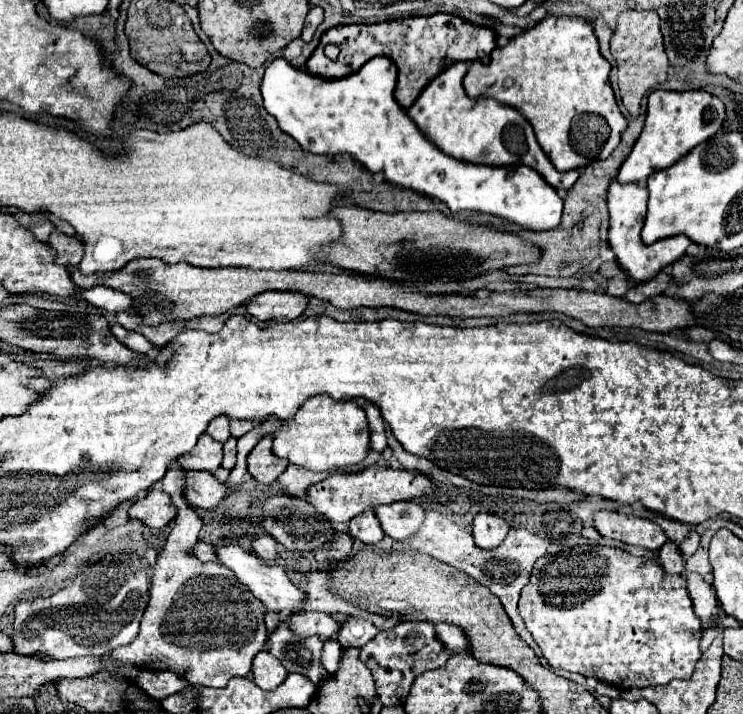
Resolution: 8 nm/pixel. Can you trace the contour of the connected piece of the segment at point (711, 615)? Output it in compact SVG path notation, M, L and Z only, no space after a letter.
M688 573L686 579L688 579L688 591L692 597L694 613L702 621L702 627L718 625L720 623L718 597L716 597L716 591L712 589L712 585L708 585L702 579L702 575L698 575L698 573Z

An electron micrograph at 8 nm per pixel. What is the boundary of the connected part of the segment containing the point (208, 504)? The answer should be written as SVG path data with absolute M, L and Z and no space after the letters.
M188 471L184 479L184 499L192 507L214 509L226 495L226 485L208 471Z

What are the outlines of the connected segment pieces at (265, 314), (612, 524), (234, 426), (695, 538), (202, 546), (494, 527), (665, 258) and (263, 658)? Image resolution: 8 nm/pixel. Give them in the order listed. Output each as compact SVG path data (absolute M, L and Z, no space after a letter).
M266 291L246 301L244 307L252 317L258 317L262 321L268 321L268 319L292 321L302 315L302 311L306 309L306 303L308 303L308 297L298 295L298 293Z
M596 511L594 513L594 529L628 545L640 545L646 549L660 549L666 543L666 535L658 523L618 511Z
M230 421L230 435L238 439L238 437L242 437L244 433L248 433L252 427L254 427L252 421Z
M690 531L680 545L680 551L682 551L684 557L690 557L698 547L700 547L700 535L696 531Z
M196 543L194 545L194 549L192 549L192 553L200 559L200 561L218 561L218 557L216 557L216 551L214 551L214 547L212 545L208 545L208 543Z
M478 513L474 517L472 527L474 527L474 531L472 531L474 541L482 549L498 547L510 531L510 525L502 517L492 515L492 513Z
M616 181L608 187L608 211L610 211L610 227L608 227L608 245L612 247L616 261L620 265L622 271L628 273L630 279L634 279L636 283L646 283L650 281L654 275L658 275L664 267L672 265L674 261L678 261L684 253L686 247L690 245L690 239L686 239L684 235L674 235L674 237L666 237L662 241L656 241L652 245L644 245L640 239L640 229L642 229L642 221L645 219L647 212L648 191L646 187L640 185L630 185L630 187L620 187Z
M260 651L252 661L254 683L266 691L276 689L286 679L286 675L288 675L288 671L282 667L282 663L270 651Z

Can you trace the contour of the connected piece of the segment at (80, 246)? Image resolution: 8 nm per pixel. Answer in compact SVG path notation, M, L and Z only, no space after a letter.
M54 231L48 239L48 245L56 251L56 261L64 267L76 267L84 255L84 243L78 237L68 237L60 231Z

